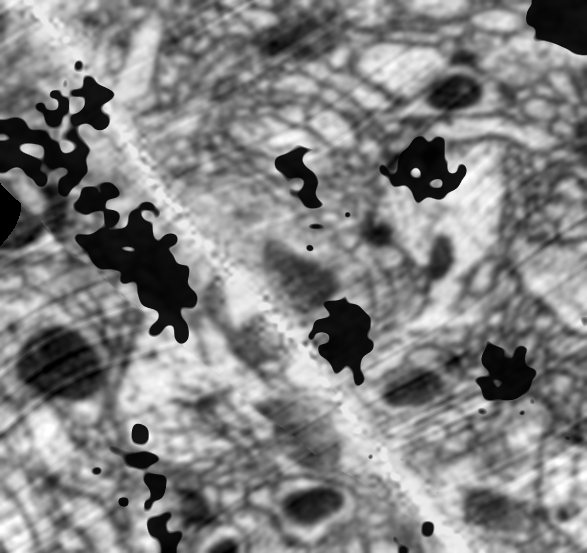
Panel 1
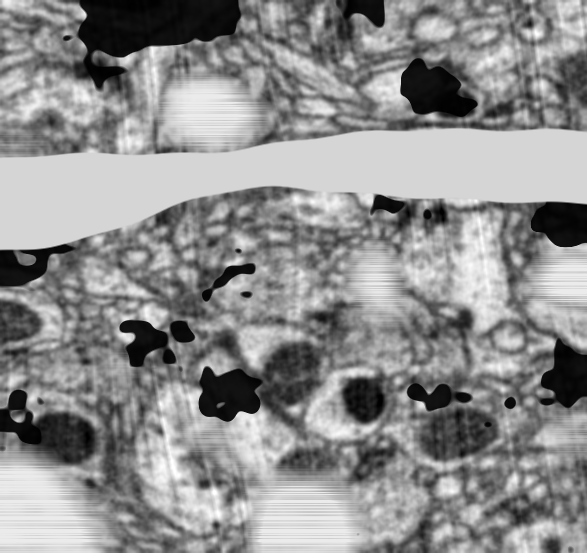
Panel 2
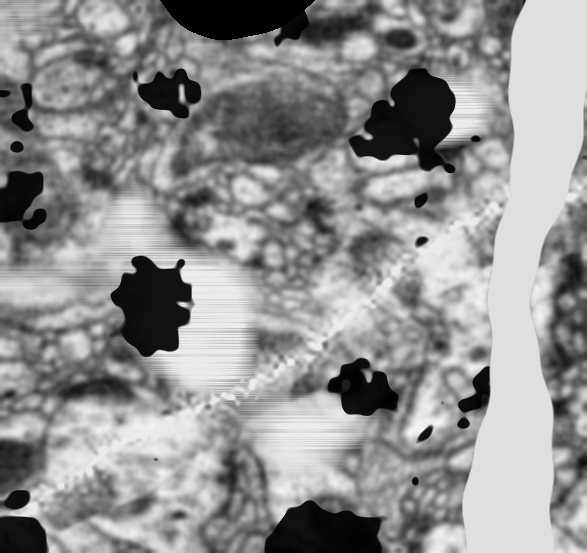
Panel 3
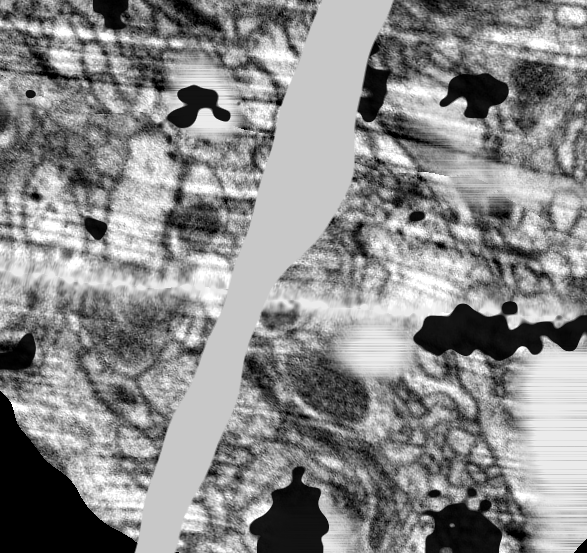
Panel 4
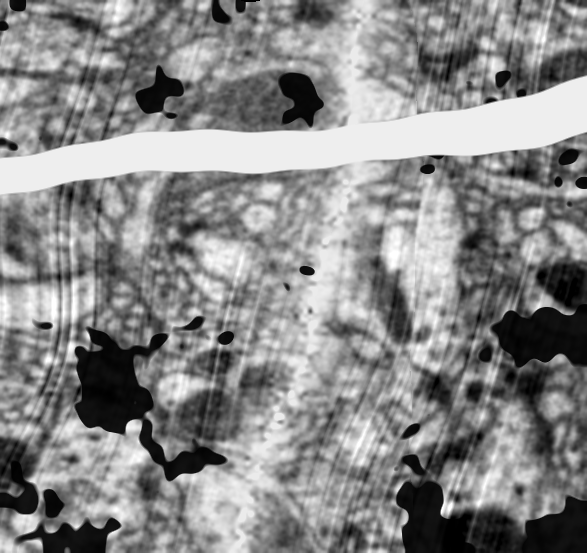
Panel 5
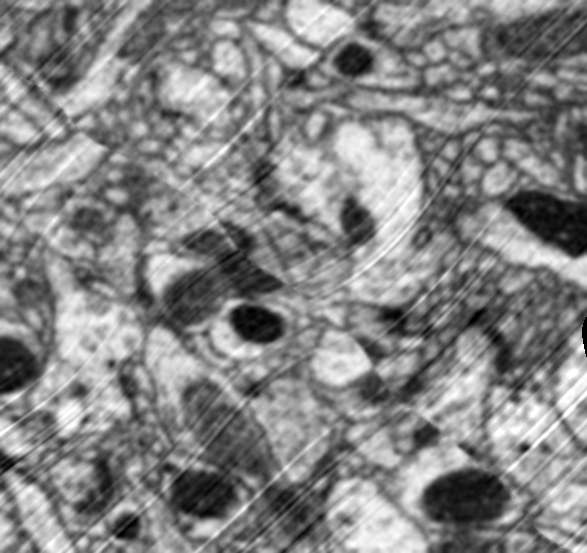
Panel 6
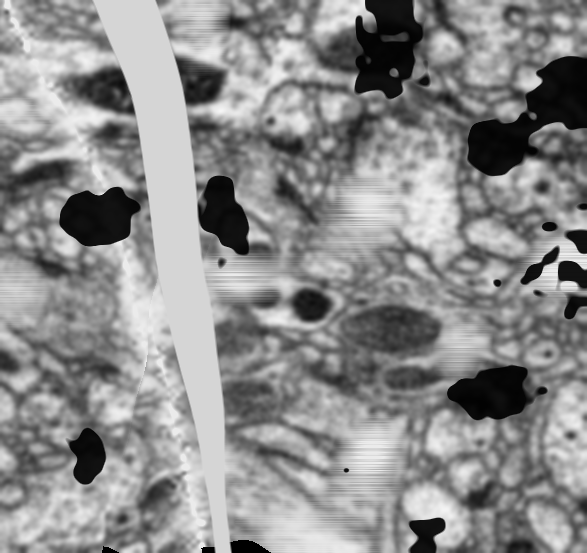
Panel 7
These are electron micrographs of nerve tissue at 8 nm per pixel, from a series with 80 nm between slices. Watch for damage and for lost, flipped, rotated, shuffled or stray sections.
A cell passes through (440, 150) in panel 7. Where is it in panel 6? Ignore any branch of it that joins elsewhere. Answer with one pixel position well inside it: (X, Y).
(371, 186)

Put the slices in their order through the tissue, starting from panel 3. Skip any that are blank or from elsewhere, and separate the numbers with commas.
3, 5, 6, 1, 2, 4, 7

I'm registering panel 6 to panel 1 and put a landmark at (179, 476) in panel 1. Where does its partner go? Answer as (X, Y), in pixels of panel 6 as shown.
(97, 447)

